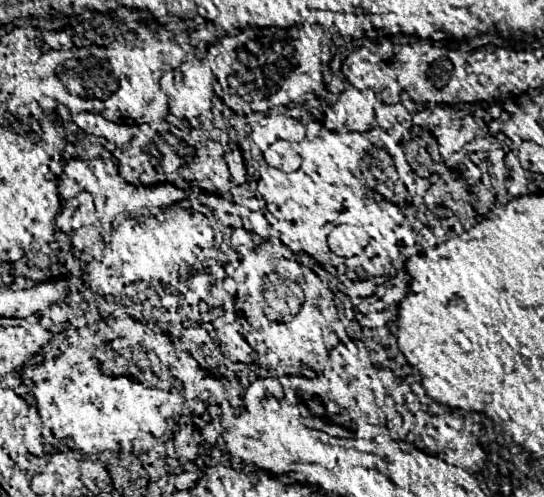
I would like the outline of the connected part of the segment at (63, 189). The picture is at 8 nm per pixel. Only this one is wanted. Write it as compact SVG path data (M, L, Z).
M62 176L62 180L60 180L60 194L62 194L62 198L74 198L78 192L80 192L78 184L74 180L70 180L68 176Z

